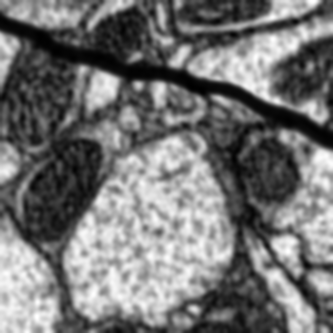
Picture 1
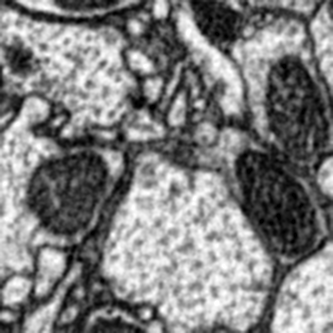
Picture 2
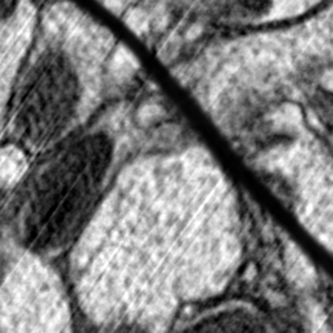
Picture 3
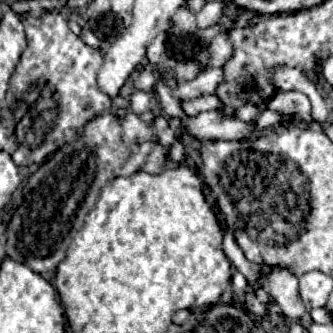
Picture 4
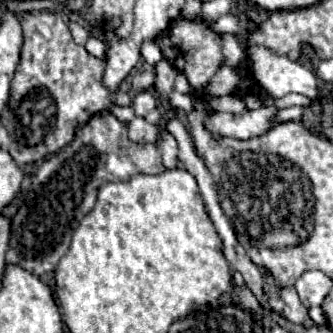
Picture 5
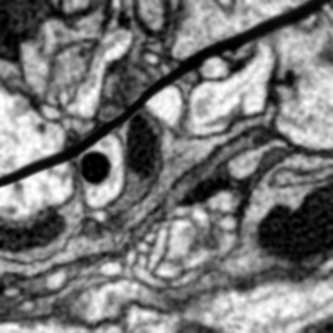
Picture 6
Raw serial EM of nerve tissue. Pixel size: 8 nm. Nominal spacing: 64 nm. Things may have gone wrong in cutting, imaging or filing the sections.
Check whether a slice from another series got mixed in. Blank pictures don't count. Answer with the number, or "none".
6

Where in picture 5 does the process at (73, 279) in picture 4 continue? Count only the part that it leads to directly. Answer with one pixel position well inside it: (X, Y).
(147, 254)

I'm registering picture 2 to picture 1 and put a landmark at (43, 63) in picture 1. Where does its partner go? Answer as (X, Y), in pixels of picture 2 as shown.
(296, 83)

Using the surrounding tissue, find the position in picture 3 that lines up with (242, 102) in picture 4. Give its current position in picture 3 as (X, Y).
(224, 121)

